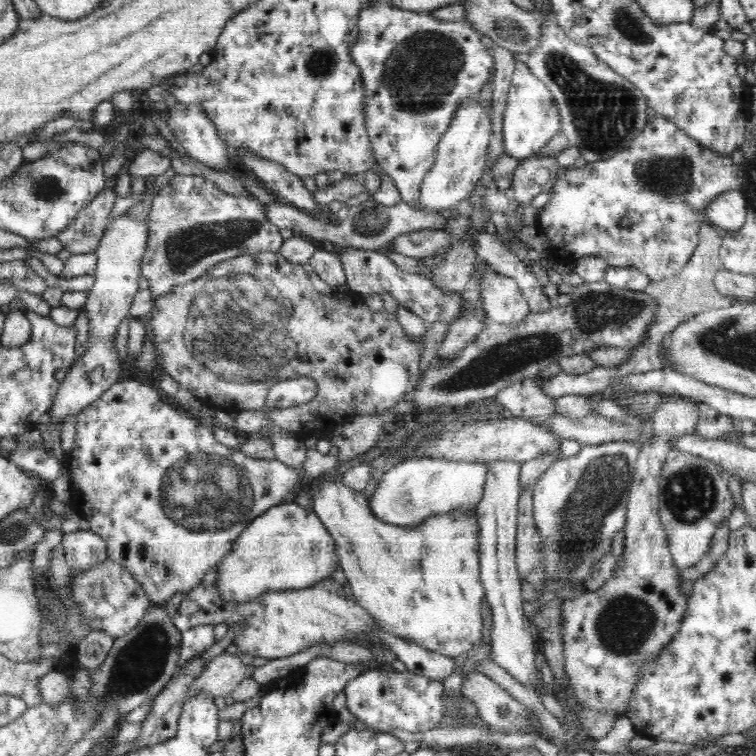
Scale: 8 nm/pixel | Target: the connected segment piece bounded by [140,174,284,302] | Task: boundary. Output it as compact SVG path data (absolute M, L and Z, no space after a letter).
M176 174L170 180L169 183L162 185L157 193L153 196L151 200L151 209L149 215L146 217L146 223L148 223L148 242L146 242L146 252L143 254L142 262L140 262L140 272L144 278L149 281L150 294L153 298L158 300L162 298L164 294L170 292L170 289L177 284L186 284L203 274L206 274L215 264L219 262L240 256L240 255L260 255L262 252L279 252L281 246L283 245L284 238L280 235L280 229L272 224L267 219L265 215L265 205L262 204L254 196L238 196L234 194L228 194L220 190L213 182L204 179L198 175L192 174Z

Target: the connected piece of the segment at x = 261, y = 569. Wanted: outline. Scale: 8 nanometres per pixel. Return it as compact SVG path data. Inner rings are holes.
M280 503L246 525L241 535L233 542L230 552L220 559L215 584L224 600L244 602L266 592L310 587L324 578L332 577L336 567L340 567L340 564L335 553L335 542L318 515L296 503Z

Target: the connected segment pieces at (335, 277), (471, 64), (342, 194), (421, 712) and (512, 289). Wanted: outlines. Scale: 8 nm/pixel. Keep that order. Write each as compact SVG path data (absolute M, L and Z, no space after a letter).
M330 246L316 249L314 254L309 256L307 262L329 286L339 289L346 283L343 261L332 251Z
M370 1L360 9L357 20L359 33L356 43L350 48L350 57L352 61L360 67L362 73L362 81L364 81L364 95L366 111L366 129L368 129L368 139L372 143L372 153L376 157L376 169L390 175L394 184L398 187L402 202L410 205L412 208L418 208L418 198L420 198L420 186L424 175L433 167L438 141L446 129L449 127L450 121L454 116L455 110L460 108L462 100L480 96L479 93L486 82L488 82L490 72L494 71L495 60L492 53L486 49L480 41L482 34L474 30L464 18L458 20L434 20L427 14L414 14L406 9L394 7L388 1Z
M361 174L354 175L354 178L344 177L341 181L331 187L317 189L312 193L314 200L318 204L328 205L334 200L345 203L352 203L364 198L364 181Z
M370 667L349 680L344 687L346 706L369 728L388 732L400 728L421 734L438 728L446 714L448 696L440 681L410 671L398 672L390 667Z
M493 269L480 280L480 294L485 315L493 322L522 323L531 314L518 283Z

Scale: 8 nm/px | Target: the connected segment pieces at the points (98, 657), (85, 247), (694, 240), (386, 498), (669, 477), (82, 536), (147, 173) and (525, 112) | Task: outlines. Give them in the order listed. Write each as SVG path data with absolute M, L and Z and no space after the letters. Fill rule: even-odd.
M100 629L90 631L76 645L76 662L84 669L97 670L109 655L113 640L112 635Z
M104 187L87 202L63 231L55 234L63 248L73 254L86 254L96 250L110 220L110 212L118 193L112 187Z
M653 114L628 148L581 168L567 169L549 191L548 202L539 209L535 229L542 230L543 236L548 238L554 255L559 249L563 250L560 256L572 256L574 261L583 256L601 256L612 267L634 267L658 282L678 274L698 246L699 228L707 224L707 218L700 223L694 210L698 208L708 214L710 201L717 194L740 191L747 181L746 171L742 172L731 156L703 147L674 121ZM624 218L630 220L630 225L619 228Z
M446 457L407 458L381 475L368 505L380 521L401 527L422 524L434 514L446 514L460 508L475 512L484 494L486 476L486 463L452 461Z
M674 449L666 456L659 481L658 514L662 527L668 535L672 560L680 570L694 566L702 558L702 555L709 550L719 524L731 516L735 505L728 489L728 478L730 478L729 471L725 471L719 464L708 459Z
M90 529L63 533L65 560L74 572L81 572L102 564L108 559L106 541Z
M141 149L134 153L127 171L130 178L142 178L145 182L150 176L164 174L172 166L170 157L164 153L164 149Z
M517 61L515 64L507 95L508 104L502 115L505 154L527 159L538 153L561 130L561 116L549 88L532 74L527 63Z

